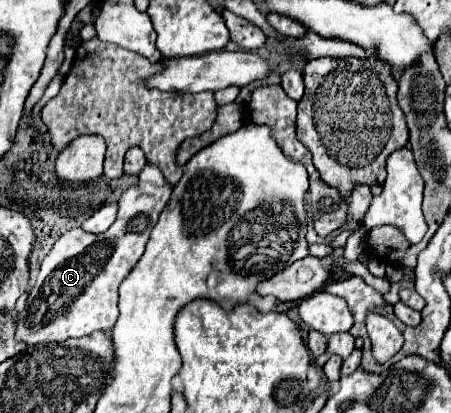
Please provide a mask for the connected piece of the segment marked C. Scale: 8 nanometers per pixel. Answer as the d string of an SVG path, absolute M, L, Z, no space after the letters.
M146 164L144 170L138 174L138 182L130 186L120 196L120 208L116 222L102 234L88 234L82 228L72 228L64 232L52 250L44 256L40 262L40 272L36 286L28 294L24 310L18 314L16 322L16 340L26 344L42 344L42 342L64 342L68 338L80 338L90 336L96 330L112 330L118 318L118 288L122 280L132 272L132 268L138 264L138 260L144 254L146 242L150 238L150 232L154 224L158 222L160 212L164 210L168 198L170 198L172 186L164 180L164 174L154 164Z

